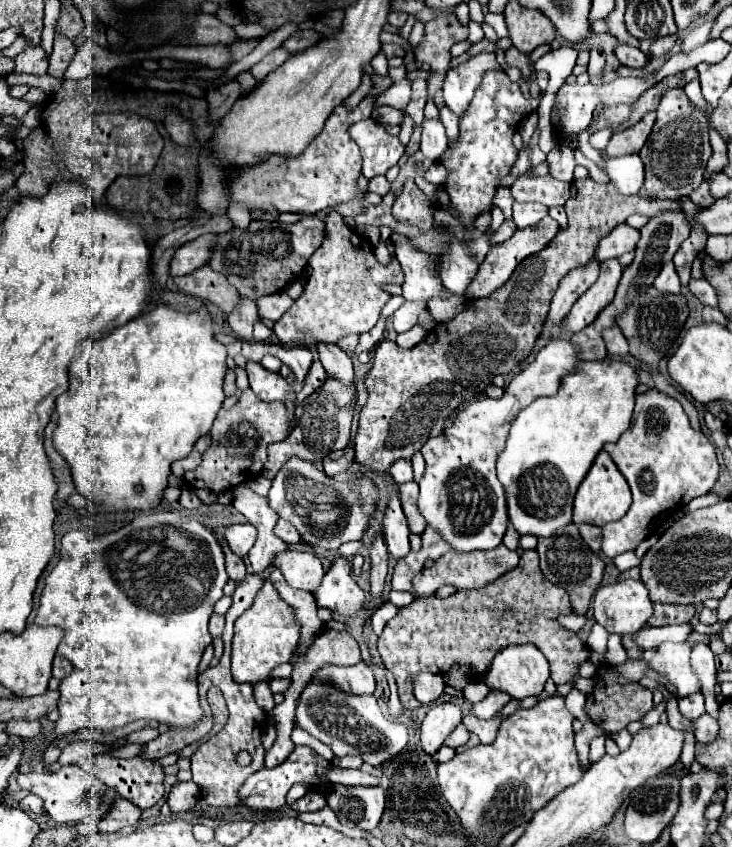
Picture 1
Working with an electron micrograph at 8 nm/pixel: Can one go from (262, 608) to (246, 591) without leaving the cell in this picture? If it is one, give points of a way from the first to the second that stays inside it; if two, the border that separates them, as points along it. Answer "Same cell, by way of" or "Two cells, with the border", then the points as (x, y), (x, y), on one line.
Two cells, with the border (232, 654), (235, 621), (245, 611), (252, 608), (257, 595), (260, 594), (263, 588), (264, 580)

